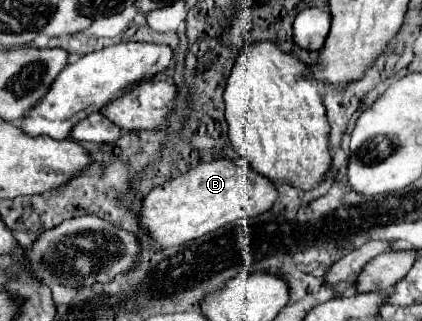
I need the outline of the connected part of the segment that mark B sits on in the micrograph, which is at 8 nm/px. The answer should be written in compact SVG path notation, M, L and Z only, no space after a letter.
M213 160L153 188L143 200L139 226L147 232L155 250L171 248L205 236L239 218L259 216L271 208L275 198L275 186L261 174L251 168L241 168L231 160Z

